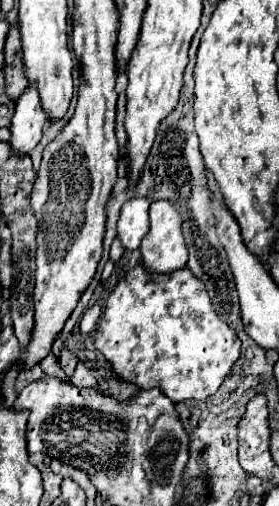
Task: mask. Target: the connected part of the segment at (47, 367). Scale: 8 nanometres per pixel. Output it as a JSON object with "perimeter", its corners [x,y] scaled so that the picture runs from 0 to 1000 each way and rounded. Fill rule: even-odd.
{"perimeter":[[[172,700],[172,704],[143,715],[143,727],[158,731],[158,739],[201,743],[208,751],[237,751],[237,755],[244,755],[244,743],[215,743],[215,739],[229,739],[229,731],[208,723],[208,711],[194,708],[194,700]]]}

